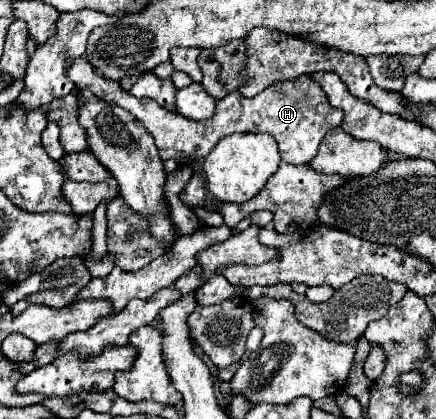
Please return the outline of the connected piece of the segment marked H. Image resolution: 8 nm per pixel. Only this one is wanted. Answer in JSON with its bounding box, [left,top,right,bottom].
[68,59,344,165]

